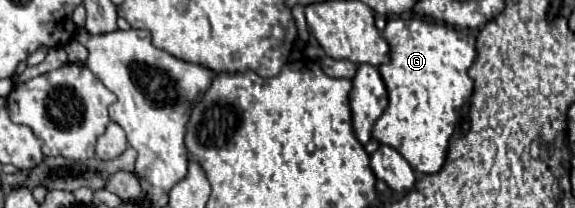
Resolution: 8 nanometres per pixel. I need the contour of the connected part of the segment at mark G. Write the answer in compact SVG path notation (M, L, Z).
M389 18L381 34L391 48L391 60L379 66L387 86L389 106L377 118L373 138L395 148L413 170L433 174L441 170L459 112L473 94L473 80L467 76L467 70L475 60L475 48L453 26L421 18Z

